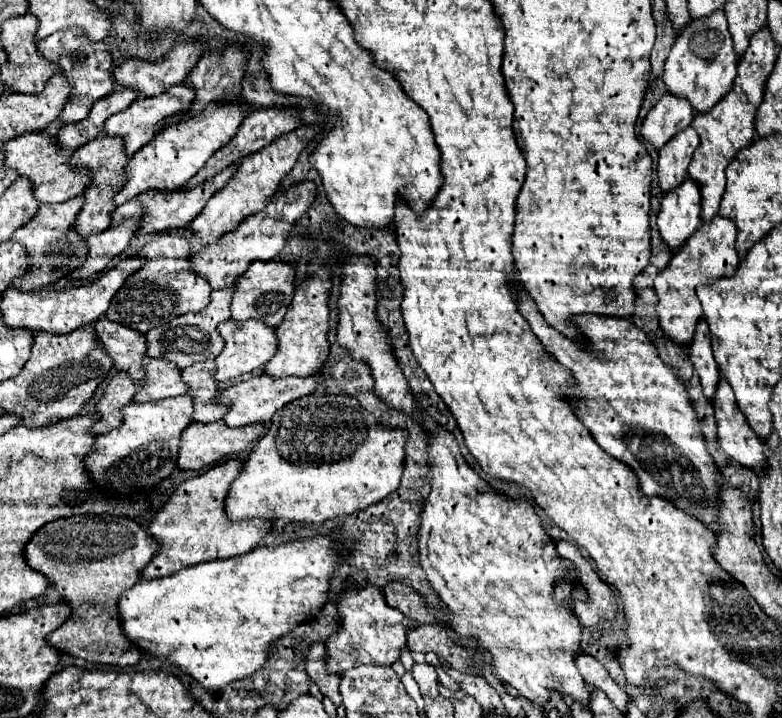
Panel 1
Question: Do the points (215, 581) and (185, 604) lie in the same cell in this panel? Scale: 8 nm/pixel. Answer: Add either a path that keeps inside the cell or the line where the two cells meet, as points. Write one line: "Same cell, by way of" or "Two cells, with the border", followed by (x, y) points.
Same cell, by way of (197, 586)

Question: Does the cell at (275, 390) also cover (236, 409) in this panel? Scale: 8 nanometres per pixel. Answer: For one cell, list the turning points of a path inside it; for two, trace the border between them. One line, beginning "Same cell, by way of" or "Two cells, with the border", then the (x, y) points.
Same cell, by way of (256, 394)

